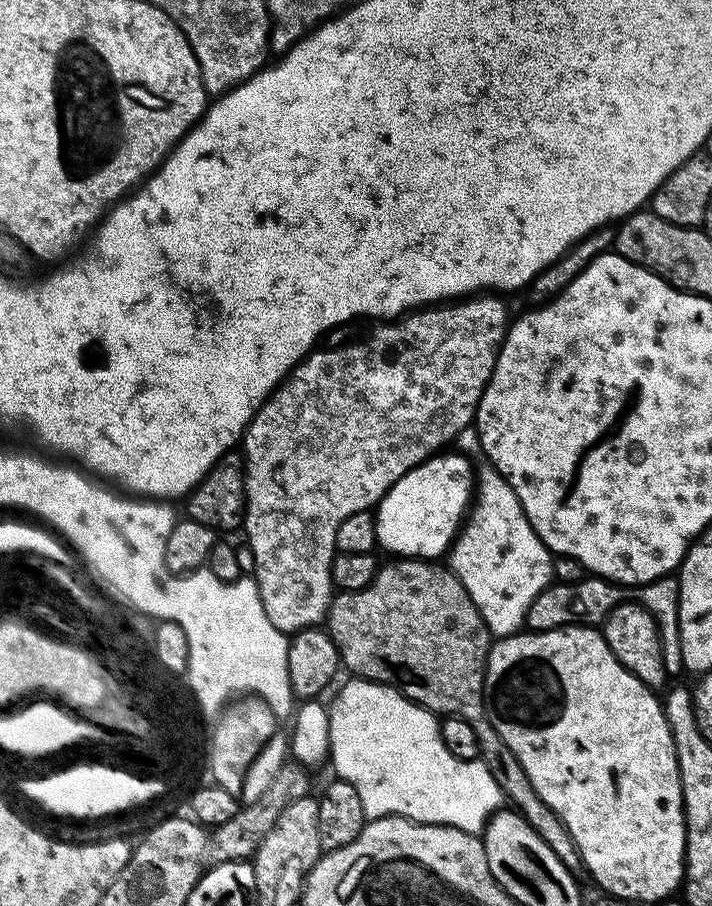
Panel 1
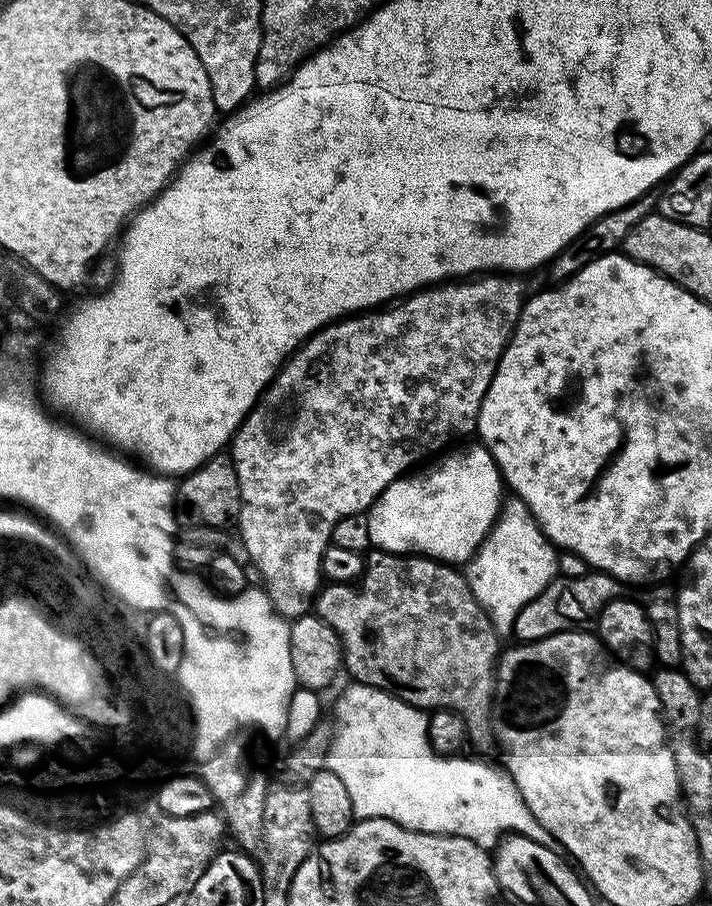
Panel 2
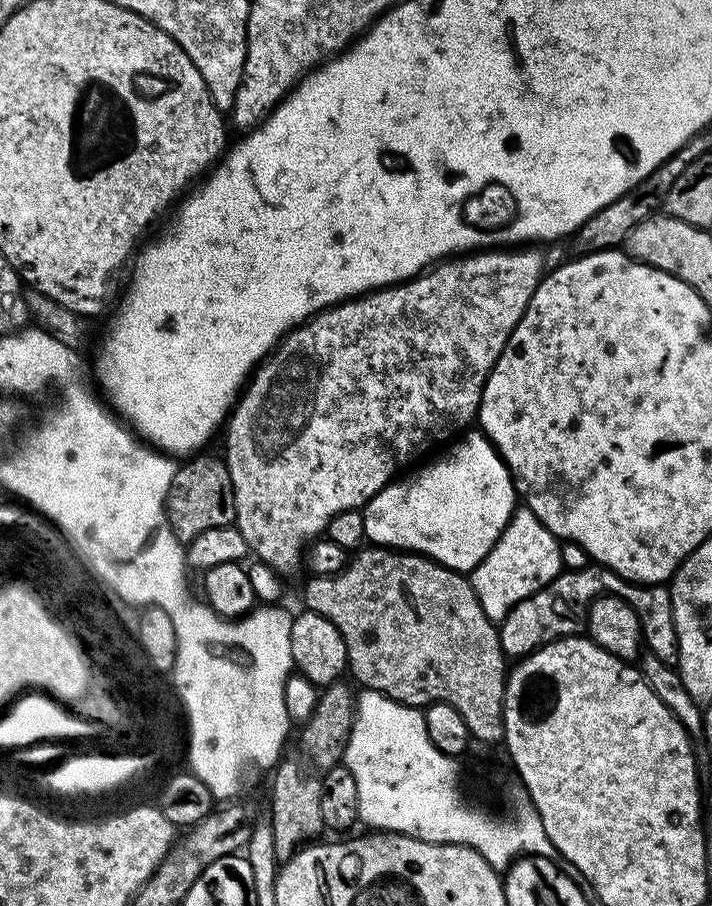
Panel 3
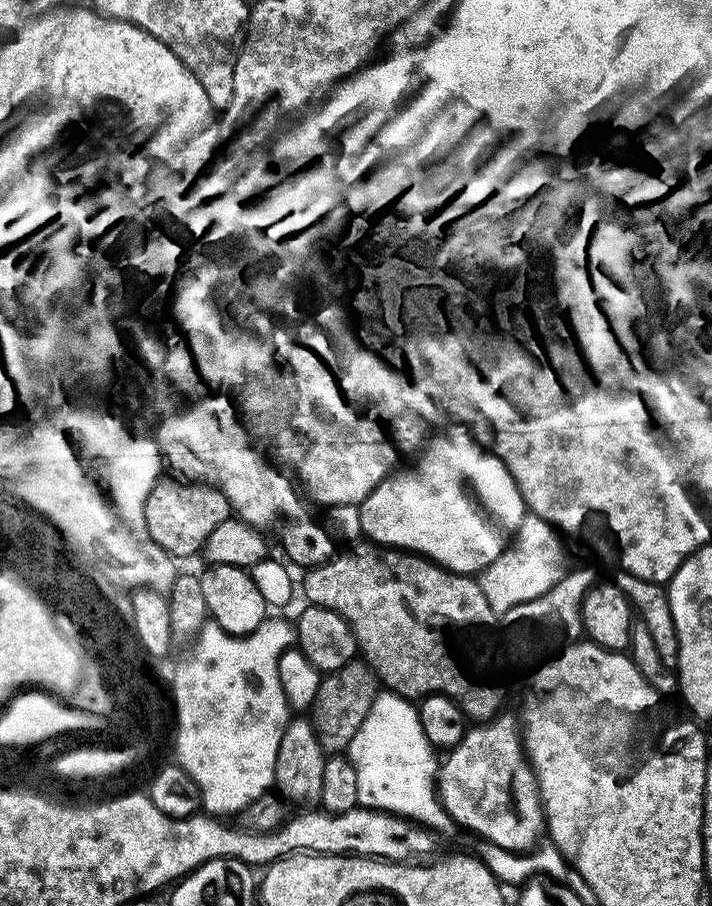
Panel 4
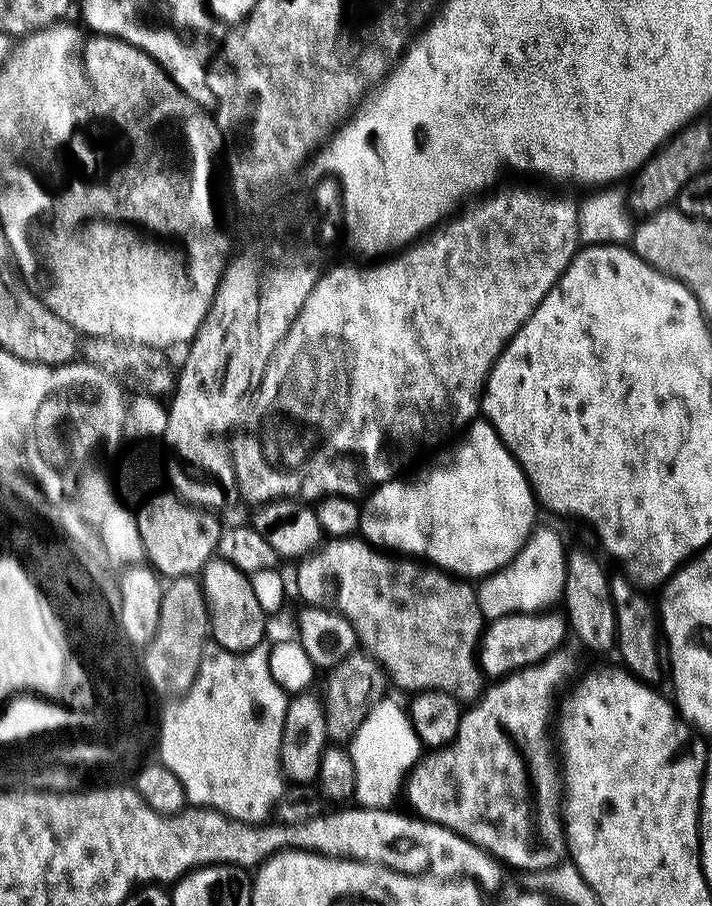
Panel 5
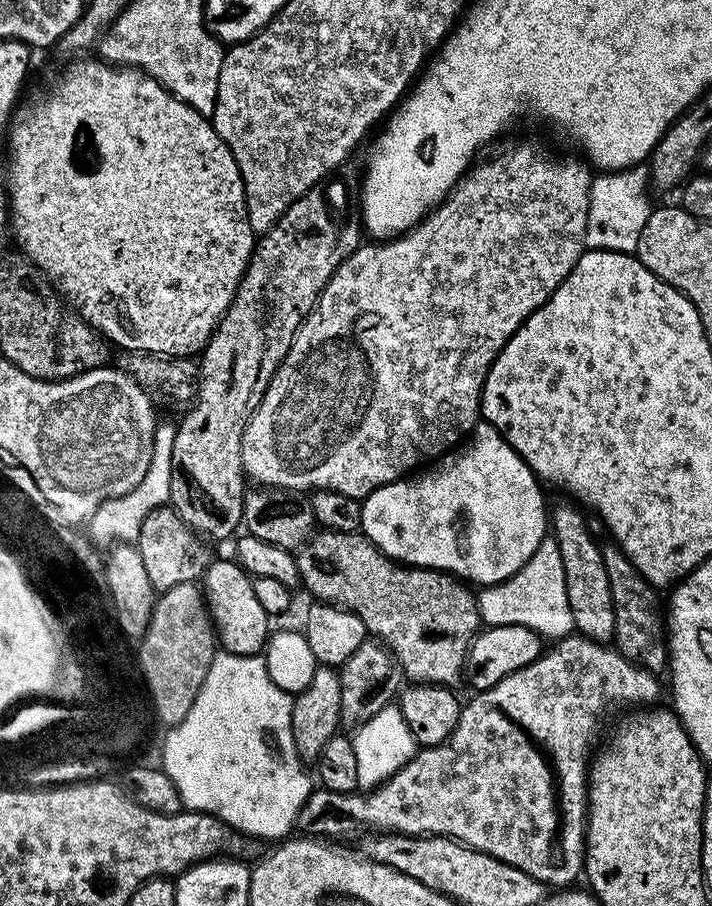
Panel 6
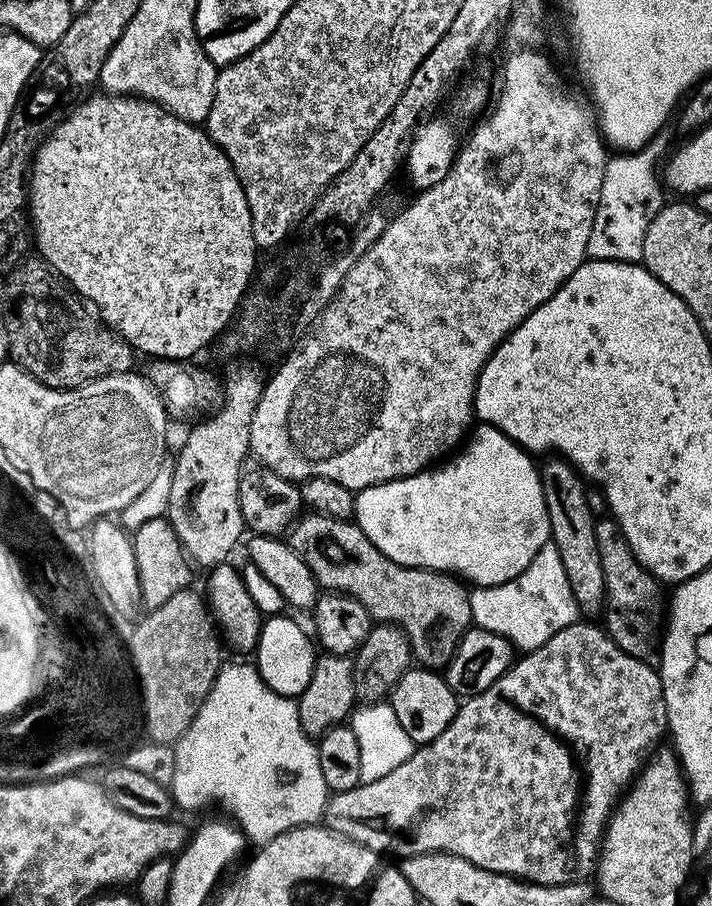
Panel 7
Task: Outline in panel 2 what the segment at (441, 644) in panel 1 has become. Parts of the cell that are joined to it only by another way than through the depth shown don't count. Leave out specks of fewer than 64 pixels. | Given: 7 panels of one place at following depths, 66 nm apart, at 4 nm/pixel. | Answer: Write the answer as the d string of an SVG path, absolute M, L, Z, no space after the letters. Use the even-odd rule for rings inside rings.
M372 550L367 553L364 566L364 575L359 580L350 584L325 583L316 593L314 601L315 615L322 617L327 624L338 634L340 645L344 651L344 668L352 675L351 679L357 684L365 684L371 688L377 688L405 700L415 708L421 710L439 710L445 708L451 712L457 712L463 718L468 727L468 736L473 742L473 747L480 750L485 757L492 756L501 751L499 740L496 737L494 723L494 697L496 694L496 665L502 651L501 637L492 624L492 619L484 612L484 607L474 598L474 594L468 585L467 575L457 570L447 562L441 562L431 558L425 558L419 554L397 554L395 552L382 552Z

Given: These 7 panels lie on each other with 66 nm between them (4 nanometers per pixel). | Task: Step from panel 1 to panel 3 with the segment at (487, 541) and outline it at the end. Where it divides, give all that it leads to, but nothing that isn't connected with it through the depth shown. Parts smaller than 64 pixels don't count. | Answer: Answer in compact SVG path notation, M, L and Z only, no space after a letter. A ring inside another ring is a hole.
M517 507L490 554L486 554L486 558L482 558L482 562L470 573L474 594L478 594L482 610L486 610L493 622L505 620L515 604L530 598L560 575L560 546L561 541L553 532L546 530L546 526L542 526L529 508Z

